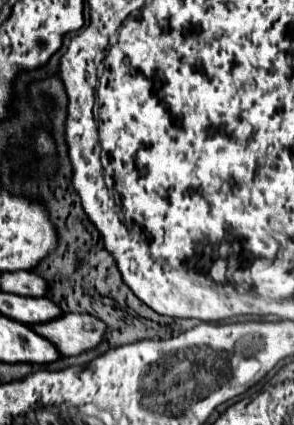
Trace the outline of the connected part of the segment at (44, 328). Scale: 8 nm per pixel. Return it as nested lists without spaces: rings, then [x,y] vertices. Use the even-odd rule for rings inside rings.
[[[61,315],[45,325],[31,325],[31,329],[45,339],[53,341],[65,357],[81,355],[95,349],[107,331],[107,325],[95,315]],[[89,325],[95,325],[97,331],[89,331]]]

